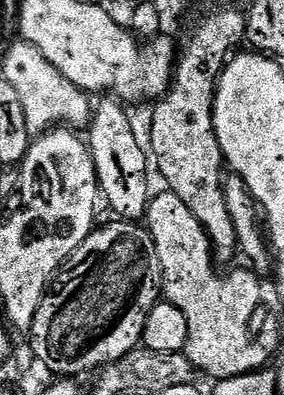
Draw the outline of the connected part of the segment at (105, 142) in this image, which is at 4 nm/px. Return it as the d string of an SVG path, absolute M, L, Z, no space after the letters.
M104 98L101 104L95 105L92 113L92 123L88 125L86 143L92 149L92 161L96 167L96 183L99 191L108 199L108 204L117 213L119 219L129 222L140 222L145 219L150 197L147 194L146 184L146 154L142 154L137 139L130 130L130 119L127 117L128 108L119 99Z

